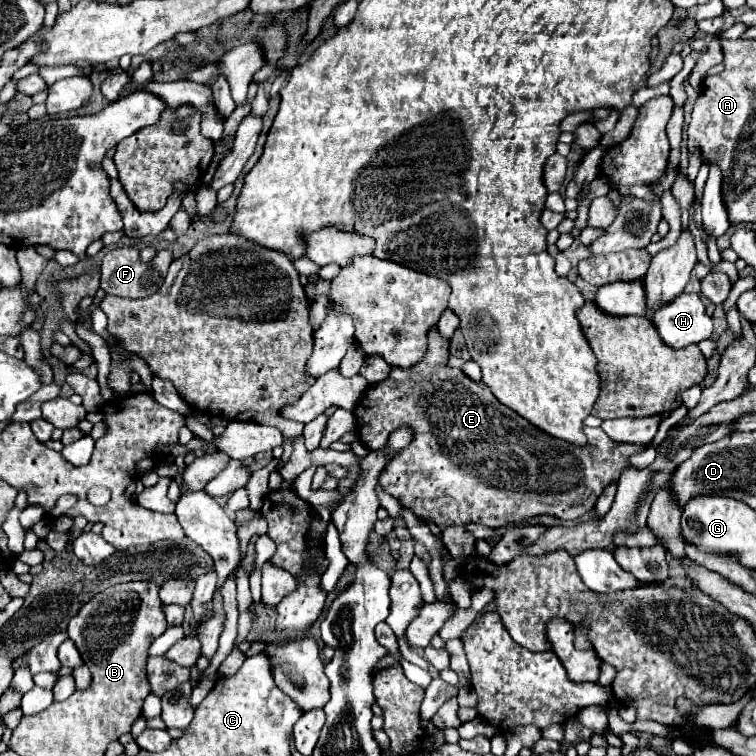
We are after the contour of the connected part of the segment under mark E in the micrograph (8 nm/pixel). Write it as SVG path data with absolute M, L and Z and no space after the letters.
M434 327L428 333L426 357L410 369L394 367L388 379L368 387L360 405L354 409L358 425L356 433L368 449L384 449L392 429L402 423L412 427L414 441L390 461L386 471L380 475L380 485L420 521L432 521L440 529L466 523L480 523L498 529L538 515L576 521L594 509L602 491L608 485L618 483L624 469L632 467L628 457L644 451L644 445L612 441L602 429L588 429L588 441L582 447L540 431L516 411L504 407L482 381L470 381L460 369L448 369L448 347L450 343L444 341Z

